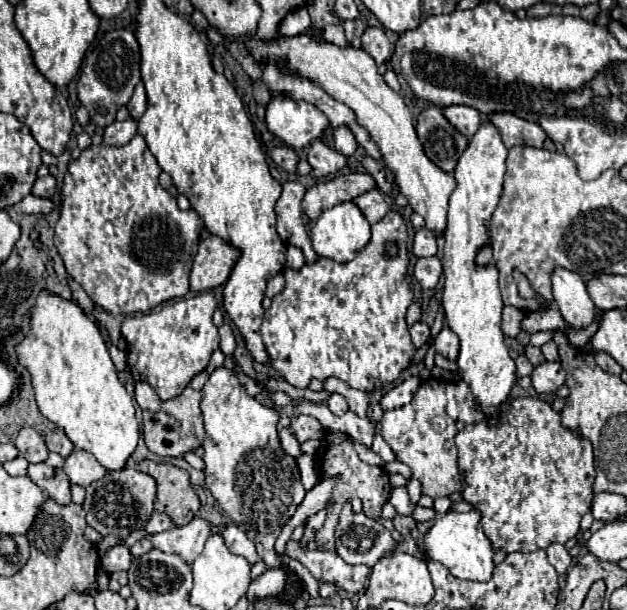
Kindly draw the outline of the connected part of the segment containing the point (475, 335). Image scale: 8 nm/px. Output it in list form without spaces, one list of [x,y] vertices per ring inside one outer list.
[[[484,121],[476,135],[470,139],[466,151],[458,159],[454,179],[456,189],[450,195],[448,225],[444,231],[444,293],[442,307],[446,313],[448,327],[460,337],[460,355],[456,359],[462,369],[462,379],[470,385],[480,409],[486,413],[490,423],[498,413],[498,407],[508,399],[512,385],[516,383],[516,365],[504,345],[500,331],[502,297],[498,289],[498,269],[490,265],[478,265],[476,257],[484,247],[492,245],[490,219],[502,197],[502,181],[506,173],[508,149],[502,143],[498,129]]]

